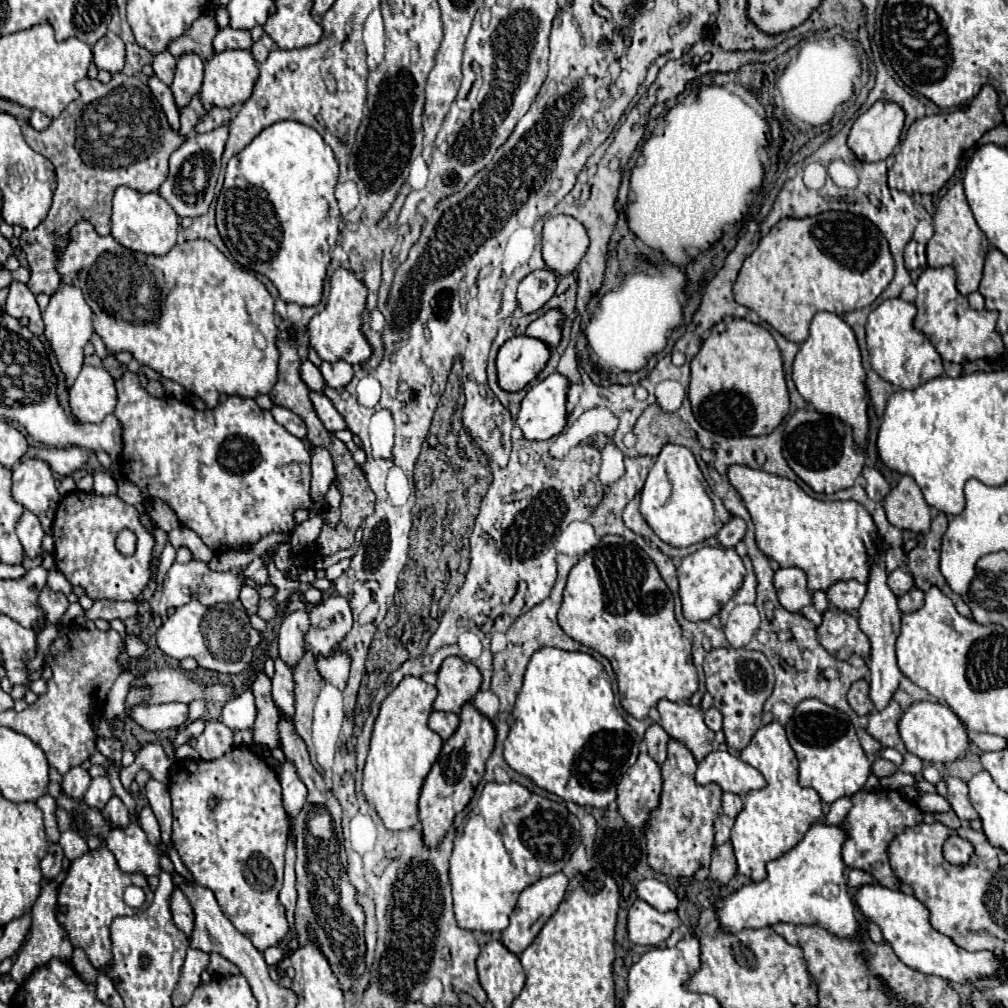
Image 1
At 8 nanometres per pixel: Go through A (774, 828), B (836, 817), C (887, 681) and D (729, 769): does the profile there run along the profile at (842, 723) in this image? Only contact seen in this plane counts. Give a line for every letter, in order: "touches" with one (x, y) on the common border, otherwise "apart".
A: touches (798, 768)
B: touches (837, 799)
C: apart
D: apart

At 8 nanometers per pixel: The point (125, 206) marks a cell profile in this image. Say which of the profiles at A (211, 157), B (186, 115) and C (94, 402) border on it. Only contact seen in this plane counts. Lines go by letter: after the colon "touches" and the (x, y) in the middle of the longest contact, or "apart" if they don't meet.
A: touches (169, 204)
B: apart
C: apart

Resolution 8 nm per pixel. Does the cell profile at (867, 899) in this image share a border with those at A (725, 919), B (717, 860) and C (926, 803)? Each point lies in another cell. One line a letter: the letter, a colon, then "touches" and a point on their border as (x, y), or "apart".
A: touches (853, 903)
B: apart
C: apart

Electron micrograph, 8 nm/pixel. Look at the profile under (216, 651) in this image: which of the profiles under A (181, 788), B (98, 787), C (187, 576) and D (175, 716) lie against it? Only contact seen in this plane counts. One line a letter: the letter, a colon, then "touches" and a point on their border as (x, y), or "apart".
A: apart
B: apart
C: touches (203, 603)
D: apart

